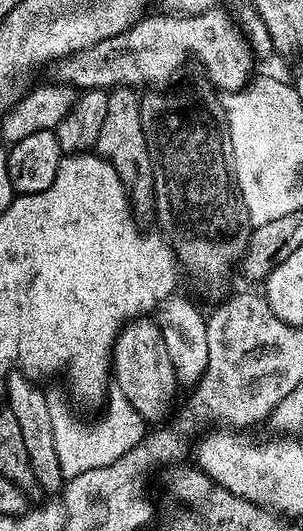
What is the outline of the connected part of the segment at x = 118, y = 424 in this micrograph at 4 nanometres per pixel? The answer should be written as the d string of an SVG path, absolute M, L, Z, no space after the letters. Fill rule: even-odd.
M114 385L107 390L105 405L105 413L96 421L86 421L86 429L82 429L82 433L78 433L78 429L74 429L74 433L70 433L70 441L66 441L66 445L62 445L62 437L58 437L58 441L55 441L60 471L65 480L70 480L98 467L108 467L122 455L126 455L132 447L136 447L136 444L146 436L148 423L136 411L132 403L128 402L121 388Z

